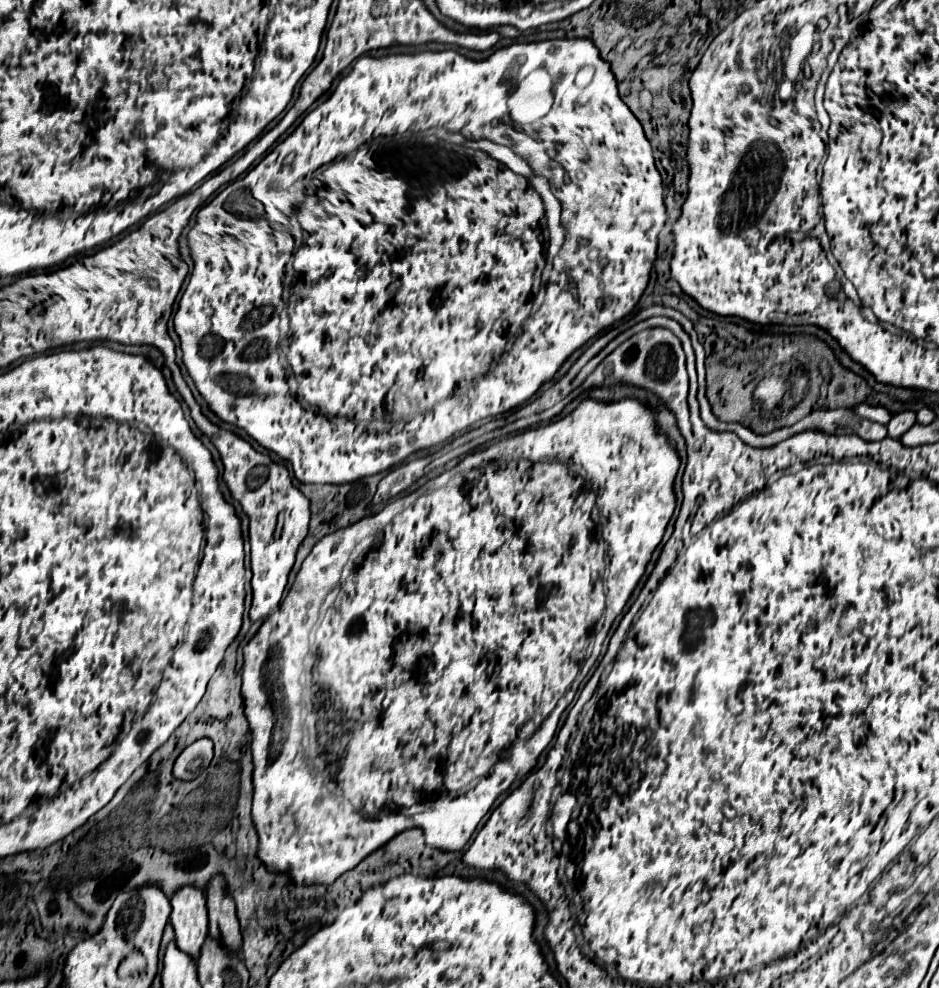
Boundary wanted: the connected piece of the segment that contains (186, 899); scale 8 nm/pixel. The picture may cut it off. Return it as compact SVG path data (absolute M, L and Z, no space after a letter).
M183 886L171 898L171 918L175 940L189 956L199 956L199 948L207 936L207 906L205 892L197 886Z

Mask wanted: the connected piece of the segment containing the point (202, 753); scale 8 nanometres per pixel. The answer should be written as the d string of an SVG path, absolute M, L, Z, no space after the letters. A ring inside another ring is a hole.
M201 738L187 746L175 760L173 774L179 780L193 780L197 778L207 766L211 764L213 758L213 742L209 738Z

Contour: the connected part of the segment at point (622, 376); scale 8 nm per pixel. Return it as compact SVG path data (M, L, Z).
M651 328L651 330L643 330L635 336L631 336L629 340L625 340L623 344L619 344L587 378L585 382L563 400L563 404L569 404L577 394L581 394L583 390L591 388L591 386L603 386L603 384L613 384L613 382L627 382L627 384L635 384L639 388L645 388L649 392L653 392L655 396L661 396L665 400L665 404L669 406L669 410L675 414L677 424L679 420L687 420L687 392L689 392L689 378L687 378L687 370L685 370L685 354L681 348L679 338L669 332L667 328Z

